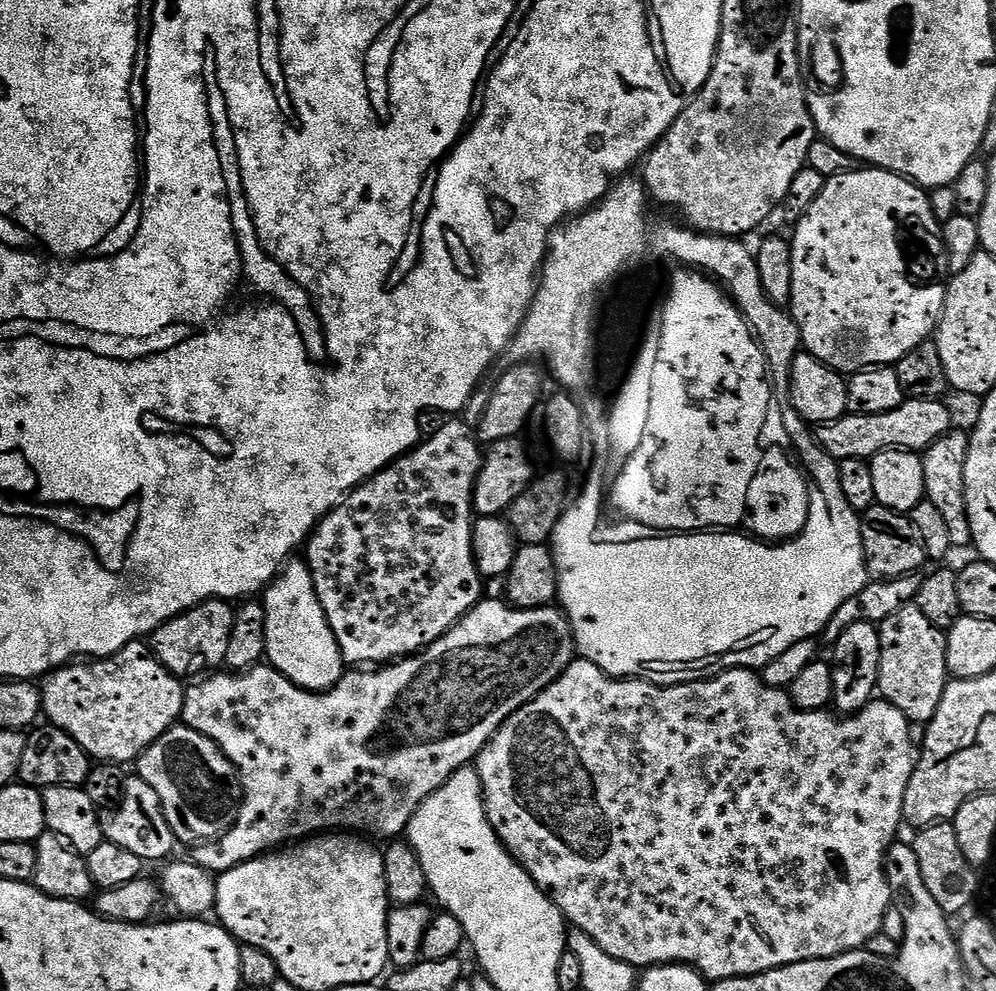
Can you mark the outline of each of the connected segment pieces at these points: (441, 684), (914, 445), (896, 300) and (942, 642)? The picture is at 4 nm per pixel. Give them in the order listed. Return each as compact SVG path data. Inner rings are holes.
M481 599L480 603L476 607L472 608L468 612L467 616L464 616L456 623L449 632L442 638L435 640L431 646L424 649L422 652L417 652L415 656L405 656L395 662L389 662L383 666L373 667L371 670L348 670L345 671L344 677L340 679L334 687L328 689L327 692L307 692L305 688L300 688L294 682L290 682L290 678L286 678L277 668L271 666L257 666L249 668L246 672L238 672L233 674L231 671L224 670L219 674L209 675L207 678L201 679L193 688L189 687L184 693L184 714L182 717L183 727L193 728L198 730L198 734L206 734L206 738L210 738L217 746L223 750L226 754L226 758L232 763L236 771L240 774L240 784L244 787L244 802L240 806L240 813L236 819L234 827L228 831L225 836L220 837L215 842L209 842L193 847L191 849L192 856L190 856L191 863L197 864L199 868L205 868L208 872L213 874L219 874L230 870L234 866L238 866L242 862L252 860L255 856L263 856L273 850L279 849L281 846L291 845L293 842L299 842L305 838L315 837L317 834L327 834L333 830L343 830L349 834L363 834L368 838L376 838L372 836L392 836L388 838L396 838L396 836L407 829L408 824L412 821L413 814L418 810L418 806L422 806L422 802L426 802L426 798L430 798L435 792L437 792L447 782L459 768L471 765L475 761L476 757L480 755L480 751L485 748L487 744L492 740L492 735L499 730L506 722L506 718L510 718L510 714L514 714L522 706L529 704L536 695L542 690L546 690L546 686L550 686L565 672L572 661L577 659L578 649L576 646L576 637L572 630L572 623L564 615L563 611L559 607L549 606L546 608L535 608L534 610L526 610L525 608L513 608L509 606L503 599L487 600Z
M908 398L902 406L886 414L870 414L869 416L845 414L834 422L819 425L815 429L814 436L820 447L836 462L850 458L868 460L880 452L885 452L887 448L903 448L920 454L938 438L953 431L952 412L944 403L943 399L914 400Z
M862 166L856 172L847 172L825 179L822 194L814 201L814 206L806 210L800 220L795 221L796 233L790 236L792 246L792 265L794 266L794 286L792 287L792 302L790 315L796 321L800 331L800 343L803 351L830 366L835 372L851 374L860 372L864 368L879 368L881 366L895 366L900 359L914 346L925 343L935 333L940 316L944 313L944 293L946 281L949 279L948 251L944 245L944 233L938 218L934 218L934 210L928 201L928 192L920 185L912 183L907 176L900 176L897 172L888 172L885 168Z
M915 602L901 604L900 608L894 610L894 614L890 614L890 618L883 620L878 627L881 636L881 662L878 665L876 684L879 695L898 710L902 710L902 714L913 725L926 726L934 718L938 702L942 702L944 688L950 679L946 662L947 635L941 628L934 626L934 622L923 616L922 610L918 610Z

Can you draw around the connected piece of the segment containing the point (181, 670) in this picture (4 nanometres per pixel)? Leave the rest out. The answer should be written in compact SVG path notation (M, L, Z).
M227 600L202 602L156 628L150 637L152 654L162 666L166 666L166 670L181 678L200 678L215 673L225 667L224 659L226 650L230 647L235 617L236 608Z

